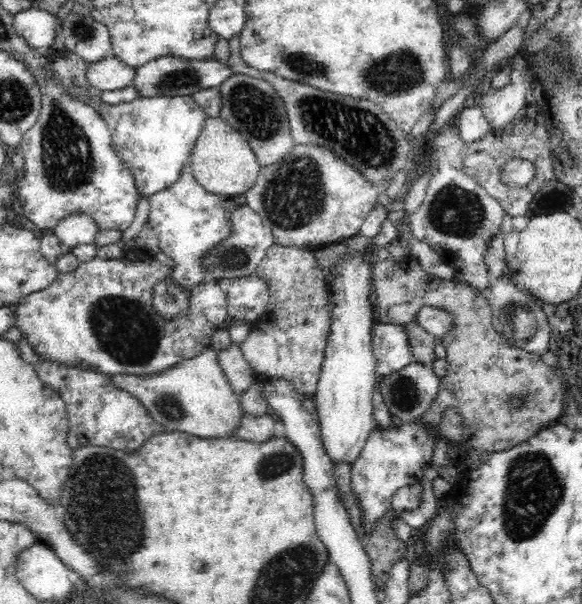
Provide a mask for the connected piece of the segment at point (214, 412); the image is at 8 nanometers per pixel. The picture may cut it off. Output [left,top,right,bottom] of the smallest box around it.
[111,345,244,438]

